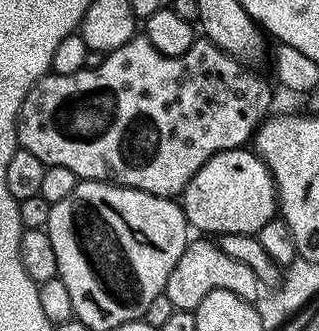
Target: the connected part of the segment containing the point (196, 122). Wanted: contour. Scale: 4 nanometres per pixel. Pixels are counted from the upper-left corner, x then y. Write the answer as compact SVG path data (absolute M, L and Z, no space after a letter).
M135 36L120 48L110 51L102 60L101 66L95 70L81 69L74 74L49 73L41 78L28 92L18 113L18 145L23 150L38 156L45 167L59 166L68 168L78 180L92 182L113 182L116 186L131 186L133 190L143 190L154 195L155 198L174 198L181 195L186 185L204 168L212 156L221 150L236 150L245 147L258 133L258 127L266 121L271 113L270 101L274 94L270 86L257 74L257 69L251 68L246 62L219 48L212 42L196 40L183 55L162 55L145 36Z

